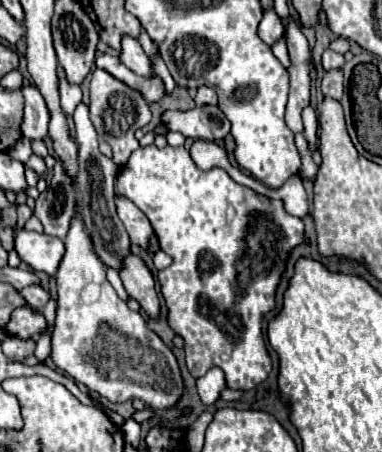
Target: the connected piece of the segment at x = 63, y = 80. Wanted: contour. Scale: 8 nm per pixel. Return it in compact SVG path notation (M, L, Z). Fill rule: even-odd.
M57 66L57 76L59 76L59 98L61 98L61 108L65 114L73 114L75 106L81 102L81 88L77 84L67 84L67 76L63 76L63 68Z

